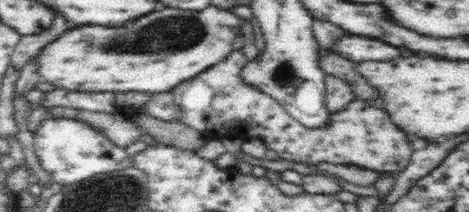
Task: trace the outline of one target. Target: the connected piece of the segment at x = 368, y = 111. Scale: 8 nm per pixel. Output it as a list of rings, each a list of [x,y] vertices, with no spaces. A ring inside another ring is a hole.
[[[237,47],[223,61],[174,87],[171,91],[174,105],[180,111],[177,120],[205,133],[207,139],[223,135],[260,138],[287,161],[308,165],[359,165],[373,171],[393,173],[401,172],[409,165],[418,145],[374,101],[353,99],[345,109],[330,113],[325,127],[308,129],[295,121],[276,99],[243,80],[241,73],[246,63],[240,47]]]

